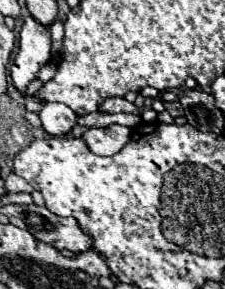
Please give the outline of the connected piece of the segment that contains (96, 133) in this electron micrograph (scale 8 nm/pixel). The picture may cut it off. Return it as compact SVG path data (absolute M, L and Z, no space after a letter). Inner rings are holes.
M111 124L105 128L89 128L83 134L83 140L91 152L99 156L113 156L129 142L129 128L121 124Z

